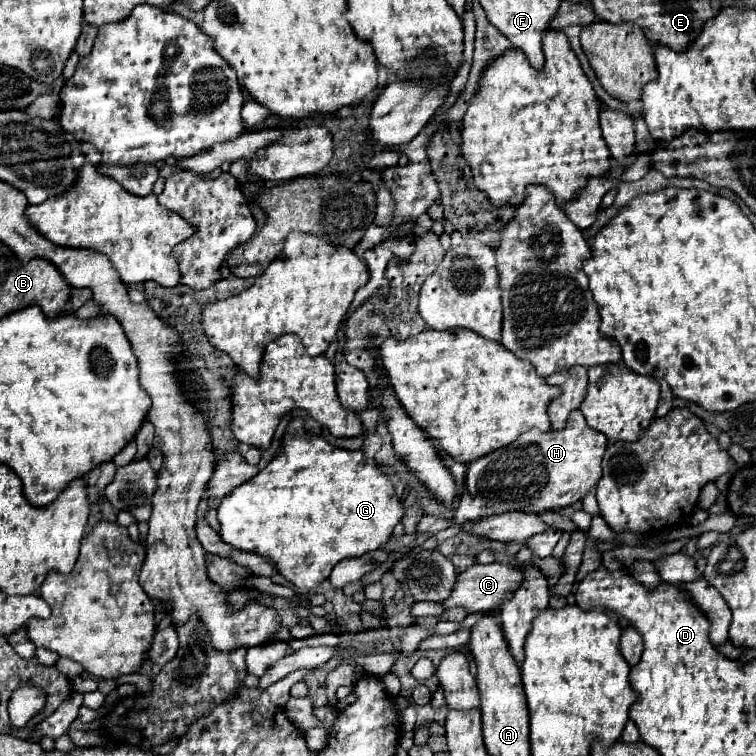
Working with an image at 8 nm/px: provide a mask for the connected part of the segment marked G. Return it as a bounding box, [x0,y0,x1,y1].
[218,419,404,589]

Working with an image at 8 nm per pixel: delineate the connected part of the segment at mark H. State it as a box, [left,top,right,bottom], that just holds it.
[418,411,608,535]

